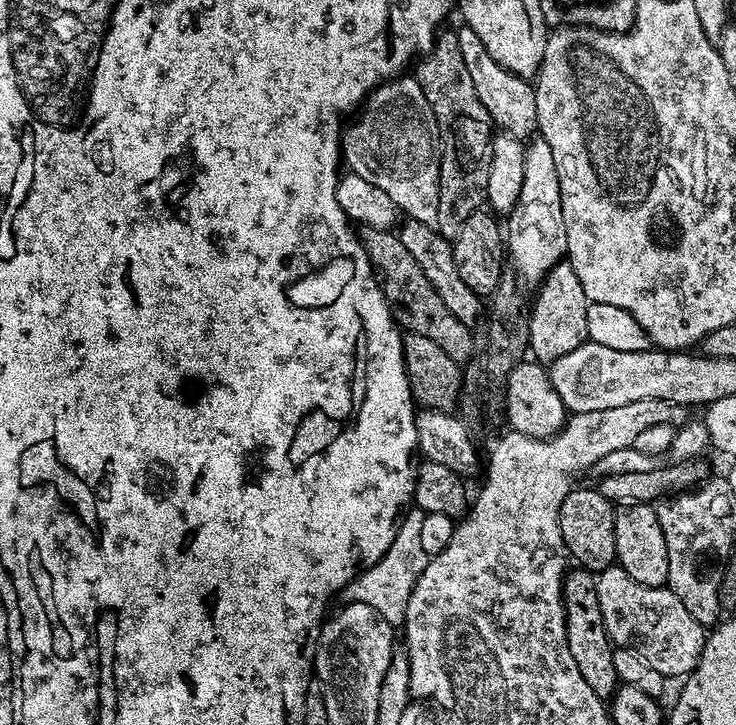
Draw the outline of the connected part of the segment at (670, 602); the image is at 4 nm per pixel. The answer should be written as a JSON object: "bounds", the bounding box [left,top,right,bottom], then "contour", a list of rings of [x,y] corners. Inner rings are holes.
{"bounds":[596,566,706,678],"contour":[[[611,566],[596,576],[596,589],[598,590],[598,606],[602,606],[602,622],[608,631],[608,639],[617,649],[627,649],[649,664],[665,678],[671,676],[687,677],[700,663],[700,655],[704,653],[704,641],[706,639],[705,625],[700,624],[678,602],[676,595],[667,586],[655,588],[636,582],[623,568]]]}

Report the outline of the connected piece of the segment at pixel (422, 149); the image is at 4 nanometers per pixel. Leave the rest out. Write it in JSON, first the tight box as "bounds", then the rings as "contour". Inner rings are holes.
{"bounds":[342,74,442,228],"contour":[[[401,74],[380,84],[364,101],[356,118],[342,132],[342,158],[347,171],[390,194],[407,219],[435,228],[442,147],[440,127],[415,75]]]}

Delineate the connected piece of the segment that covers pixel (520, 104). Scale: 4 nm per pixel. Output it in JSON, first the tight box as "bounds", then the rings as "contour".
{"bounds":[456,26,538,137],"contour":[[[466,26],[461,27],[456,32],[456,37],[458,46],[462,46],[462,58],[466,61],[466,71],[474,81],[474,91],[478,94],[482,106],[486,106],[493,125],[501,133],[509,136],[531,137],[537,131],[536,123],[538,122],[535,87],[518,74],[498,66],[498,62],[490,58],[490,53],[486,51],[486,46],[482,46],[482,41],[478,39],[478,34],[474,34],[474,30]]]}

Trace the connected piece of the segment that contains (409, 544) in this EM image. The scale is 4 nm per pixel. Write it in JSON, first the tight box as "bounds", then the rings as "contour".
{"bounds":[340,534,431,627],"contour":[[[398,534],[382,559],[365,567],[347,587],[341,589],[340,596],[345,603],[360,601],[370,606],[392,627],[401,627],[411,590],[430,560],[431,557],[423,549],[422,538],[419,535],[414,538],[404,538]]]}

